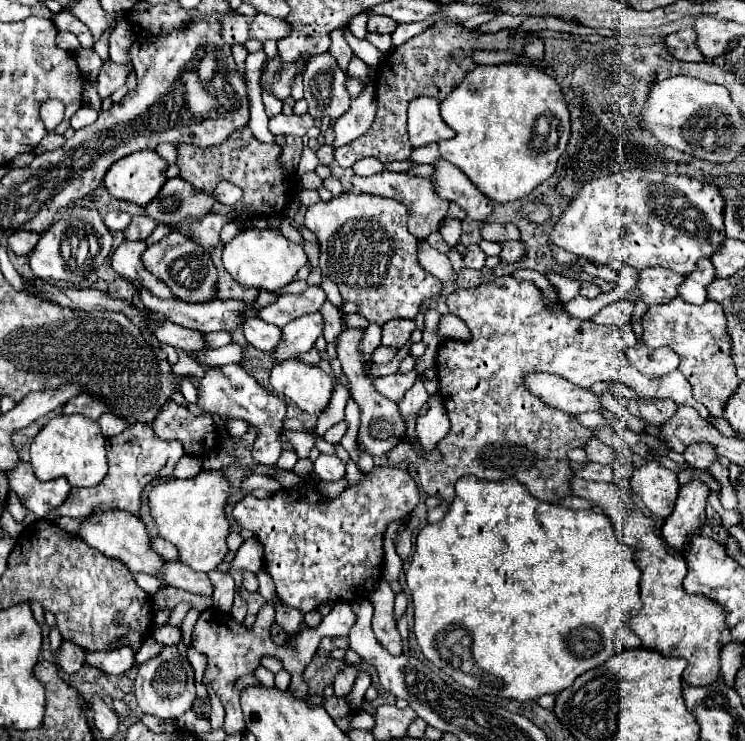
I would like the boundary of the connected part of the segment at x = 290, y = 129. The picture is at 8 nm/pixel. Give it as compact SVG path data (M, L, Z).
M306 113L306 115L278 115L270 119L268 129L274 135L306 135L308 129L314 125L314 119Z

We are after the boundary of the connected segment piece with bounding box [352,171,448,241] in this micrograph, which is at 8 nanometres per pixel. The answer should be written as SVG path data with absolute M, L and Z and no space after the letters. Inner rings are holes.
M384 171L378 175L370 175L370 177L360 177L354 175L352 177L352 185L356 191L360 193L372 193L372 195L380 195L380 197L392 197L402 201L408 207L408 231L418 239L426 239L430 233L436 233L446 217L448 211L448 201L440 199L434 191L432 191L432 183L430 179L422 179L422 177L414 177L408 173L392 173L392 171Z

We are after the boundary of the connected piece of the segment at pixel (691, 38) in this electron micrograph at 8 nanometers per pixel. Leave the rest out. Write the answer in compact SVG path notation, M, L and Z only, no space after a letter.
M694 29L676 31L668 37L664 37L664 43L668 43L668 47L672 49L672 55L680 61L694 61L694 63L706 61L706 57L696 47L696 31Z

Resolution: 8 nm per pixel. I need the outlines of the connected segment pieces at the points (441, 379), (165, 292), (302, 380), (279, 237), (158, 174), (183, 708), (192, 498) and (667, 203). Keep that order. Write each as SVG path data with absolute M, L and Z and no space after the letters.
M498 277L492 283L484 283L480 287L472 289L458 289L446 297L446 305L450 313L456 313L460 317L472 337L466 341L456 341L456 339L446 339L440 343L438 353L436 353L436 371L438 371L438 391L444 399L444 405L448 409L452 429L446 439L438 443L438 453L440 461L430 463L424 459L424 451L414 451L412 439L402 439L398 447L394 447L386 459L390 467L398 467L400 463L410 463L420 477L420 485L426 491L426 495L436 495L444 499L442 507L436 507L428 511L428 523L440 521L452 499L454 499L454 483L464 477L464 475L476 475L486 481L500 481L514 477L520 483L528 487L528 491L548 503L558 503L566 495L572 493L570 483L572 483L572 469L566 453L570 449L584 449L586 441L594 439L594 429L588 429L580 425L576 415L562 413L560 409L554 409L546 405L540 397L532 395L526 385L524 377L528 373L549 372L559 374L560 377L566 377L566 381L576 381L576 385L582 385L586 389L592 387L596 381L622 381L625 385L637 392L640 397L647 399L668 398L672 399L676 405L690 405L694 407L704 419L710 419L710 413L702 403L698 403L692 397L692 389L688 387L688 381L680 371L672 371L666 379L644 379L640 371L636 371L628 359L626 359L626 345L622 343L620 329L614 325L596 325L592 321L576 319L570 317L562 303L556 303L556 307L550 307L546 299L542 297L542 291L534 283L526 281L516 281L514 277Z
M122 241L120 247L112 255L112 269L128 281L140 281L142 287L150 289L154 295L160 295L162 299L174 297L172 291L160 279L156 279L150 271L146 271L146 267L142 263L142 253L144 251L146 251L144 241L140 241L140 243Z
M286 359L274 365L270 387L276 395L288 397L310 415L324 413L334 393L334 381L326 371L298 359Z
M244 229L230 243L224 245L222 263L224 269L244 287L254 287L258 291L280 291L290 281L294 281L300 267L308 261L302 243L288 241L280 231L274 229Z
M136 151L132 155L120 159L118 163L114 163L108 169L108 173L104 177L104 185L112 197L146 207L158 195L162 185L166 183L166 179L168 179L166 169L168 169L168 163L156 151Z
M164 645L164 649L156 657L138 665L134 695L138 699L138 707L148 715L160 719L182 717L186 711L192 709L192 701L196 697L196 681L194 681L194 669L190 661L182 657L176 645Z
M202 469L192 479L170 479L156 485L148 495L150 513L156 519L160 537L174 543L180 551L182 563L194 571L212 571L228 555L226 537L230 521L224 513L226 499L230 497L230 483L222 471Z
M630 169L624 173L608 175L606 179L594 179L594 183L584 185L564 211L550 239L560 249L570 251L578 257L586 257L600 265L610 265L614 271L618 271L626 263L636 269L666 267L678 275L688 275L694 271L700 259L712 257L722 247L726 239L724 207L726 203L718 187L714 185L704 185L690 177Z

